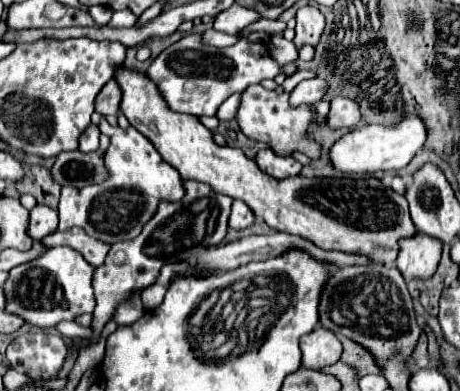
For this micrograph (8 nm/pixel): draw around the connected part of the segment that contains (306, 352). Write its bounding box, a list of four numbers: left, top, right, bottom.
[300,326,342,370]

